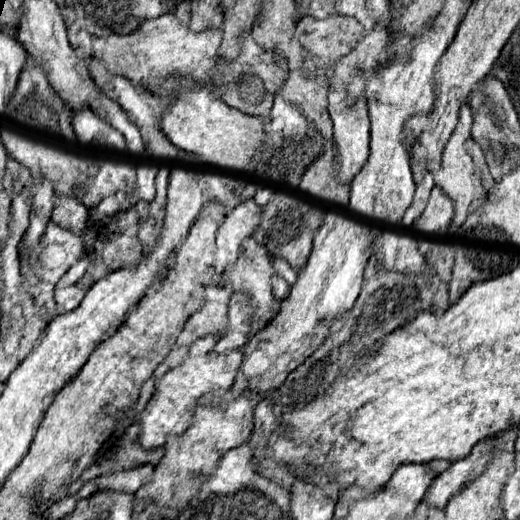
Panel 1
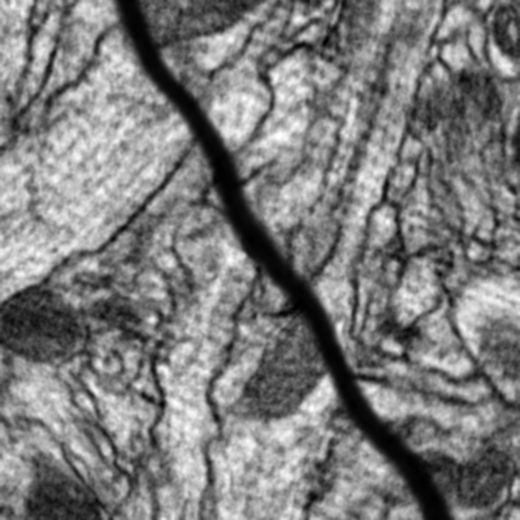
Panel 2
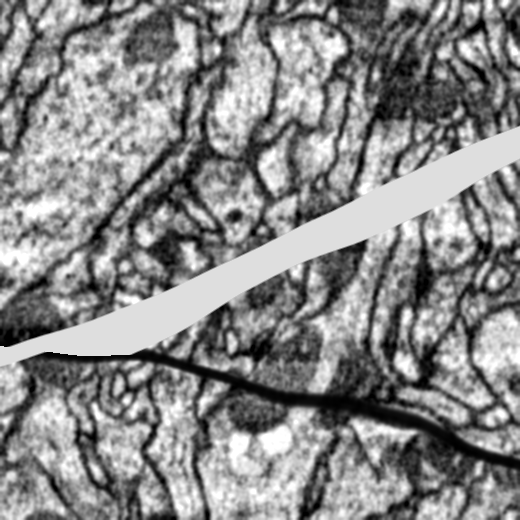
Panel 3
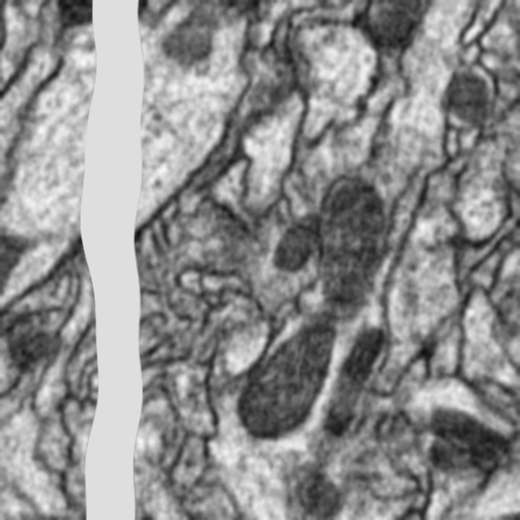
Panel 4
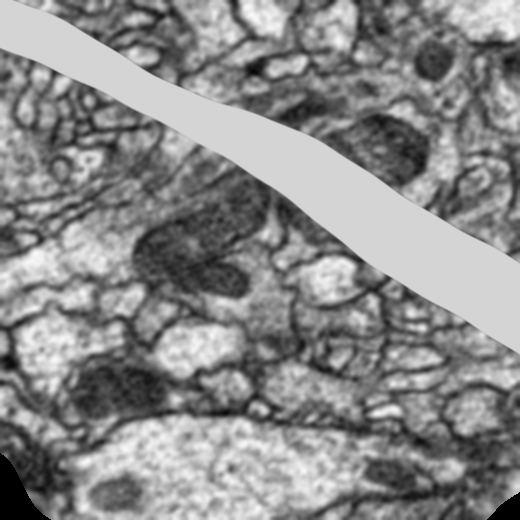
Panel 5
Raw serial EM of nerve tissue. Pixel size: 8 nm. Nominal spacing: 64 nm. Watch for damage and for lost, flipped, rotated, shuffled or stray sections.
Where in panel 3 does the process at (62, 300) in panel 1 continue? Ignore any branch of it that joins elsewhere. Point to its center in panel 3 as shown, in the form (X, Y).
(415, 156)

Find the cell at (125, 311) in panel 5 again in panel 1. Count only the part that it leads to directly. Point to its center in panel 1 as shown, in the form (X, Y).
(242, 317)

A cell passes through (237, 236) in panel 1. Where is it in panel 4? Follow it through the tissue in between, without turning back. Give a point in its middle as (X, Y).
(305, 203)

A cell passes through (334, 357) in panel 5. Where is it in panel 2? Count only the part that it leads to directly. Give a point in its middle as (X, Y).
(195, 173)

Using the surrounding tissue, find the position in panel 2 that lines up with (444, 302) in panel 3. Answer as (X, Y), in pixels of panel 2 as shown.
(425, 279)

